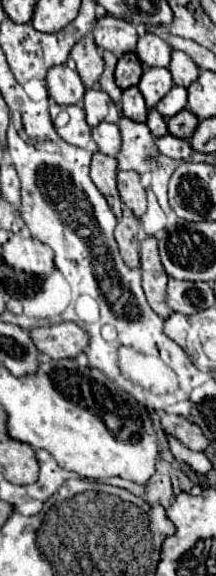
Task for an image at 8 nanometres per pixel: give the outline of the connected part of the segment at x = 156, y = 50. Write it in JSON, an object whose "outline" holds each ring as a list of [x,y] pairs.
{"outline":[[[144,34],[142,38],[138,38],[136,56],[144,66],[168,66],[170,54],[172,48],[156,34]]]}

